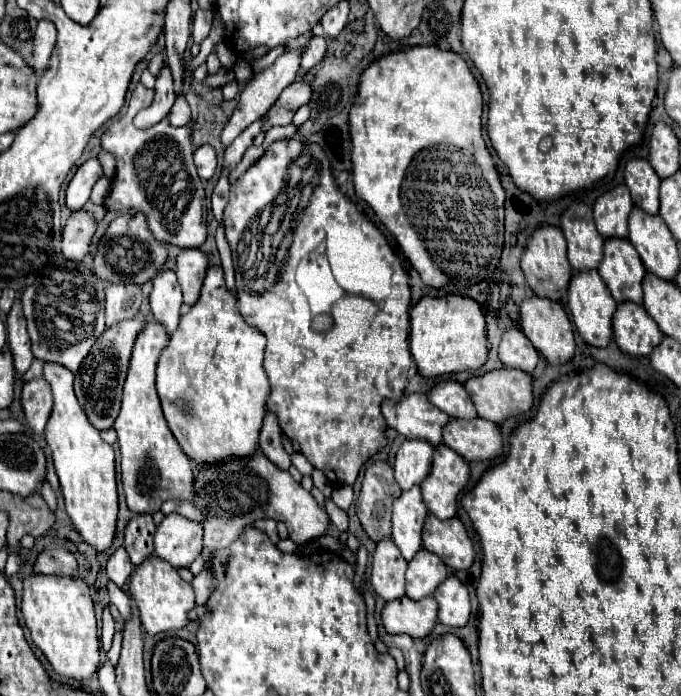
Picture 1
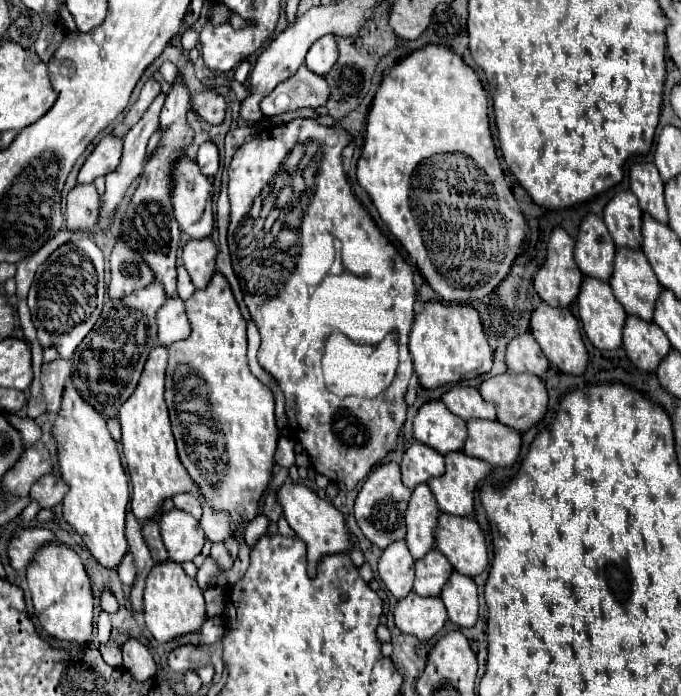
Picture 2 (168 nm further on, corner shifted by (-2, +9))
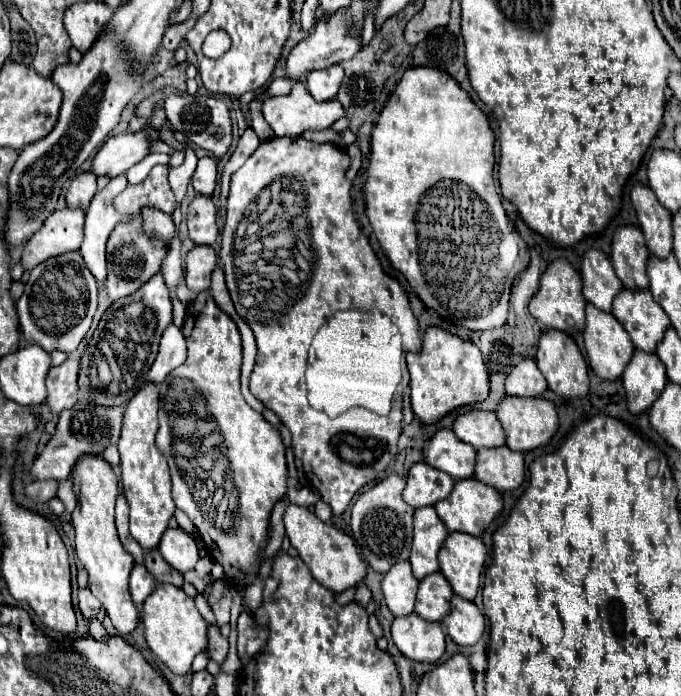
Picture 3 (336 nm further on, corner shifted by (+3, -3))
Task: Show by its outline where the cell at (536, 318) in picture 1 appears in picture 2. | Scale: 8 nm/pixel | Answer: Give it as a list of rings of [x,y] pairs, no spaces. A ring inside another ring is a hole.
[[[542,302],[532,312],[530,334],[540,344],[542,352],[546,354],[546,358],[550,360],[550,364],[554,368],[558,368],[564,374],[572,374],[572,376],[580,376],[580,374],[586,372],[588,354],[586,354],[586,348],[584,348],[584,342],[582,342],[582,336],[580,336],[578,320],[572,316],[572,312],[568,308],[552,308],[552,306]]]

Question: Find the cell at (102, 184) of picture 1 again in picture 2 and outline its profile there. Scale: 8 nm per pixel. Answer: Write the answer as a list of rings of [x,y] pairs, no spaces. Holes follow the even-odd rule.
[[[76,184],[68,192],[66,204],[66,224],[70,230],[76,230],[80,236],[90,234],[94,220],[98,218],[98,192],[94,184]]]

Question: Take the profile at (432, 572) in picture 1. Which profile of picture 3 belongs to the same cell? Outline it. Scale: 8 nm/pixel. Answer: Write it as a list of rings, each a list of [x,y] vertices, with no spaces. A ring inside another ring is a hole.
[[[433,572],[419,582],[417,600],[415,600],[415,614],[429,622],[441,622],[443,616],[449,612],[453,590],[441,572]]]

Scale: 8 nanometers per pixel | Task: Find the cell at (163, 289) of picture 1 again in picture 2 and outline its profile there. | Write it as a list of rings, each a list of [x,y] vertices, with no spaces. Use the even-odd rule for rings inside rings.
[[[168,298],[166,304],[158,310],[158,342],[160,346],[170,346],[174,342],[186,340],[190,336],[190,322],[184,312],[184,302]]]

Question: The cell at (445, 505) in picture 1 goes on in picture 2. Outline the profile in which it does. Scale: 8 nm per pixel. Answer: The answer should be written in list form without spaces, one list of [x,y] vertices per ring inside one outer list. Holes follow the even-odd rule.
[[[452,452],[450,456],[444,456],[444,460],[446,474],[430,480],[428,484],[440,510],[454,516],[472,516],[478,482],[492,474],[492,466],[482,460],[474,460],[464,452]]]

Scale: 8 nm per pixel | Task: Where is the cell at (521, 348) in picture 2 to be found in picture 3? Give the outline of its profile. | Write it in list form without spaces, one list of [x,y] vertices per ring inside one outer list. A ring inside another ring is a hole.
[[[531,358],[521,360],[505,380],[505,390],[511,396],[541,396],[545,388],[545,378],[541,376],[535,360]]]

